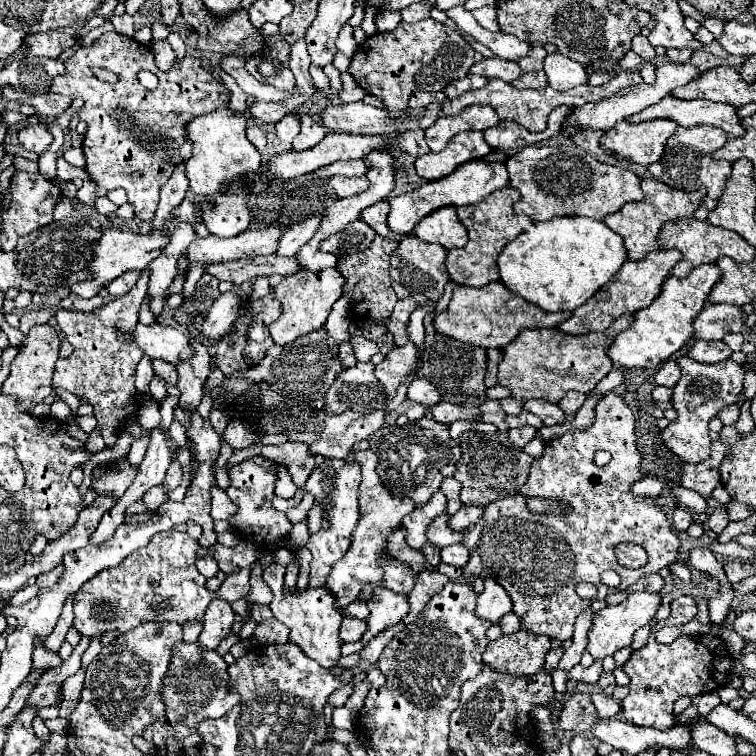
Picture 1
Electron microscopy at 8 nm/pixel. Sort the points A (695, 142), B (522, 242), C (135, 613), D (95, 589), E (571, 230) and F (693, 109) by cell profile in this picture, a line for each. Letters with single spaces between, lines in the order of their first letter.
A
B E
C D
F

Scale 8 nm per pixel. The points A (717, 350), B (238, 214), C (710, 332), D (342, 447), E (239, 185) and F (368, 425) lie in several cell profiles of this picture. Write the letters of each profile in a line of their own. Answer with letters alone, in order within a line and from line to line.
A
B E
C
D F

